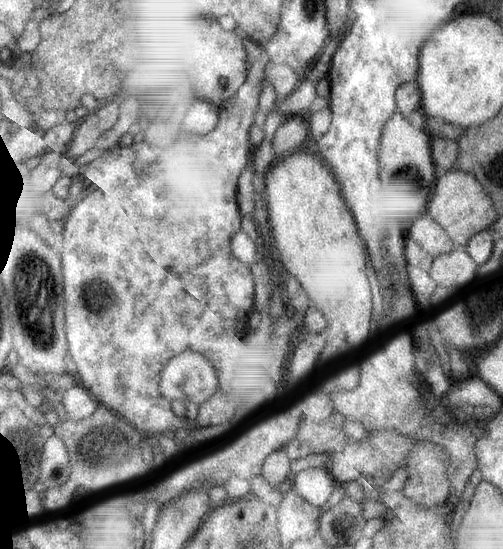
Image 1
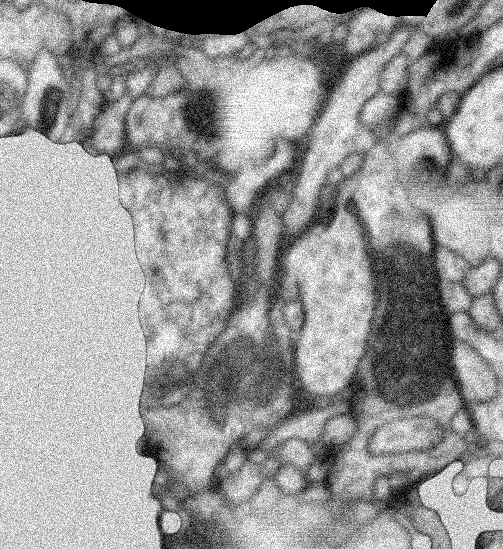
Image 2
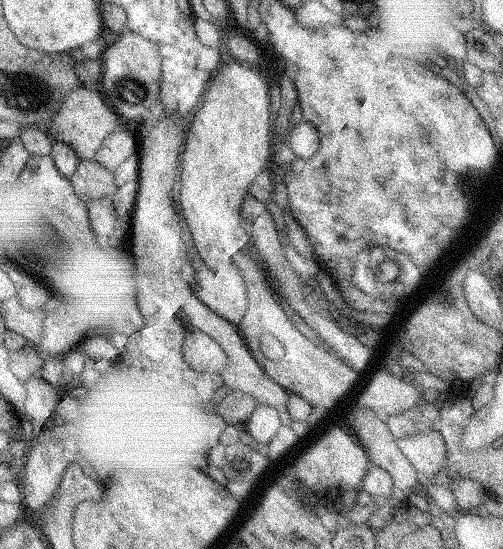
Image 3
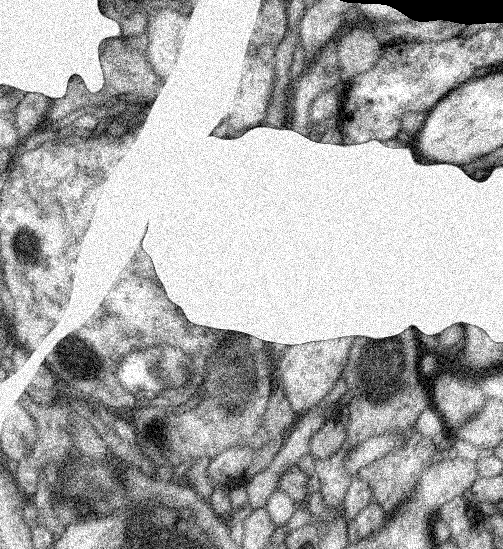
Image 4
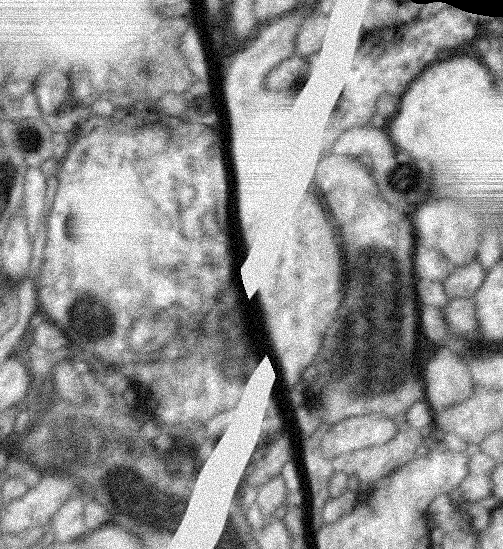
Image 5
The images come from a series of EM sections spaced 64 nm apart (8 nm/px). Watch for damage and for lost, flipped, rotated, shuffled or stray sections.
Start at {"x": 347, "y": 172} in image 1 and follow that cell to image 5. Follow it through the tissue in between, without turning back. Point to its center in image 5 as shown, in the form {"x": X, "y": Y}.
{"x": 388, "y": 61}

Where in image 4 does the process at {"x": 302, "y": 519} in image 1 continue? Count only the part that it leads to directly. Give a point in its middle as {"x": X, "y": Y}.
{"x": 259, "y": 526}

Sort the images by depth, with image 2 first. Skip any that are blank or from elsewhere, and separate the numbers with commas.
2, 5, 4, 3, 1

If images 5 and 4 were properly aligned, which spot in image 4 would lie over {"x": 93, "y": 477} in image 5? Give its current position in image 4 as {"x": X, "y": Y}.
{"x": 117, "y": 522}

